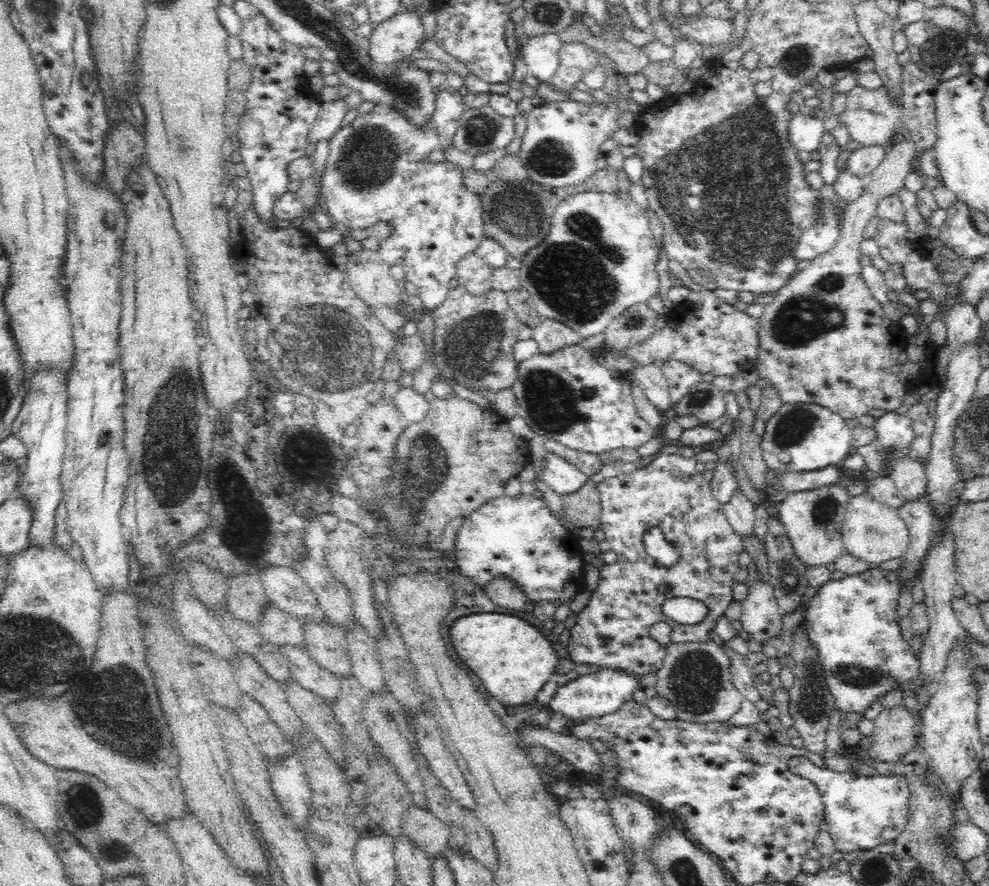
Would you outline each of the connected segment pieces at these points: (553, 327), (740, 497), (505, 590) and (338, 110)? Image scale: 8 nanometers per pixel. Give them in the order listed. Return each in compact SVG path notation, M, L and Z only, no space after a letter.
M543 319L536 325L532 338L538 343L538 352L542 354L554 352L563 346L578 346L582 340L574 329L552 319Z
M740 489L726 504L723 504L723 511L730 526L742 536L742 540L744 537L754 535L754 503Z
M492 578L484 587L486 594L496 606L503 606L510 610L520 610L529 605L528 600L519 584L509 578Z
M340 97L332 102L321 102L320 112L307 136L312 144L316 145L320 140L330 141L341 128L340 124L342 124L346 112L349 111L348 105L344 101L345 98Z

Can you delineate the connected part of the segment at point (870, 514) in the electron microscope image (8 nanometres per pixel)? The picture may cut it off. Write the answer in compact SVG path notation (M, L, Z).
M870 494L850 496L842 523L843 550L868 564L882 564L886 560L900 558L908 548L909 530L898 509L884 506Z

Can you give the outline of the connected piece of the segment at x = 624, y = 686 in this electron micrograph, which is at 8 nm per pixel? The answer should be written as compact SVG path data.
M601 668L597 674L572 676L570 681L556 692L556 696L550 700L548 707L553 714L562 714L569 723L606 716L606 714L618 711L626 702L633 700L634 690L640 688L640 677L606 668Z

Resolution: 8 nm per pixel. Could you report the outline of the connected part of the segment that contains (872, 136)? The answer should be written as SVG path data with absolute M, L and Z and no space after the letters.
M910 59L901 65L901 71L901 91L899 92L901 103L899 105L894 103L894 99L890 97L884 84L873 90L856 85L844 95L845 106L839 112L839 122L846 126L849 138L861 144L863 148L882 146L888 152L897 144L900 136L912 141L916 147L916 156L910 164L910 172L915 172L922 168L921 157L925 151L935 149L937 134L934 91L942 80L926 73Z

